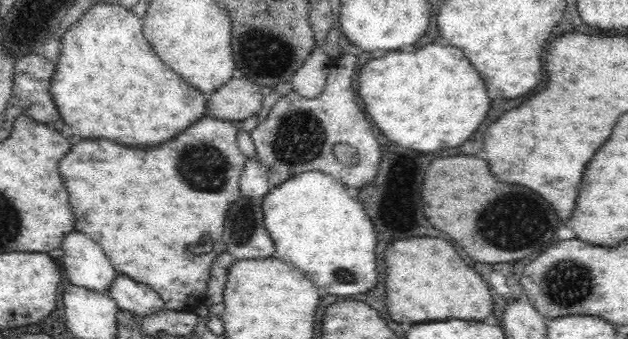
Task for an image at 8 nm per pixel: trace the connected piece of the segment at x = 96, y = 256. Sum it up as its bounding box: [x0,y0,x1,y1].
[63,232,118,290]

